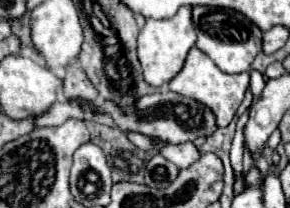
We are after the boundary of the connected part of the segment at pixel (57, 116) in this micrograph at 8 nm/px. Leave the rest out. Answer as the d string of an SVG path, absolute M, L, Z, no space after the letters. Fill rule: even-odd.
M55 102L47 112L35 116L35 124L39 128L43 128L43 126L59 126L71 116L73 118L81 118L81 120L95 120L99 124L113 126L113 120L109 120L109 116L95 116L87 108L79 108L79 106L73 106L69 102Z

